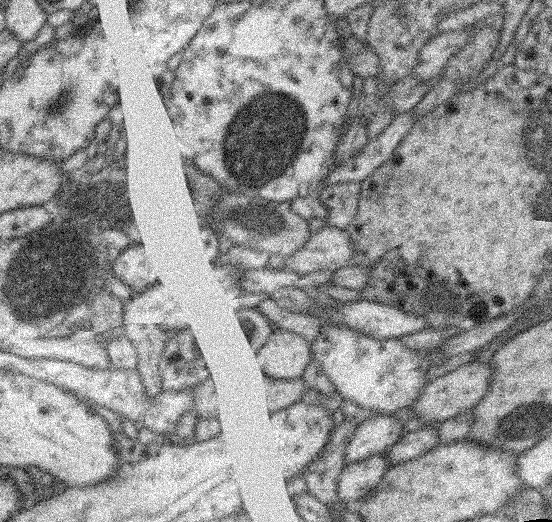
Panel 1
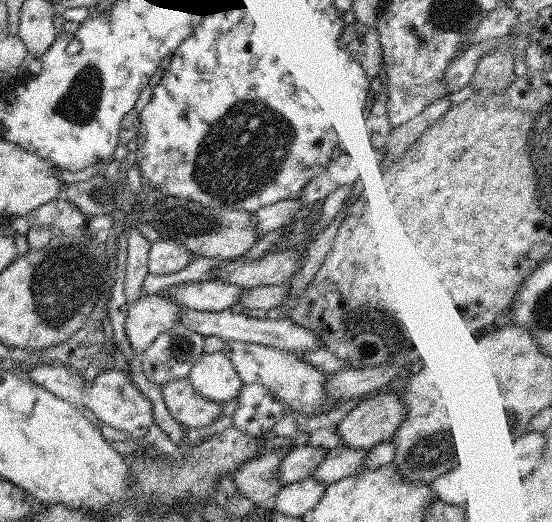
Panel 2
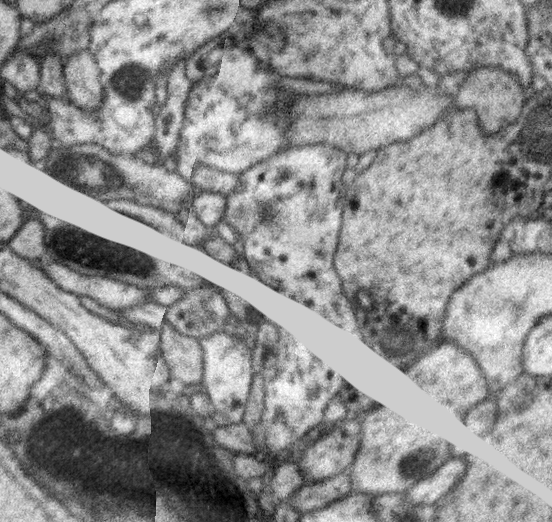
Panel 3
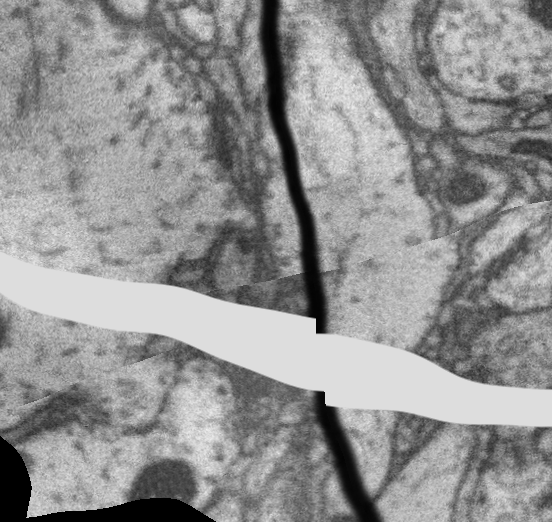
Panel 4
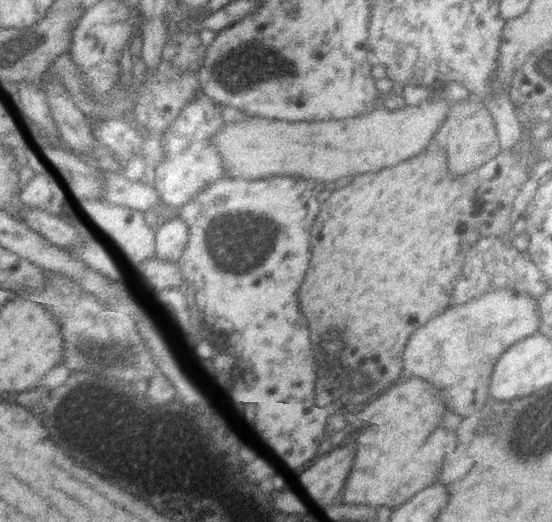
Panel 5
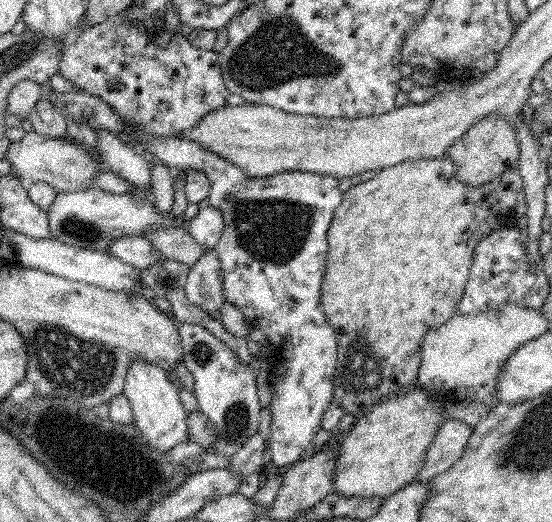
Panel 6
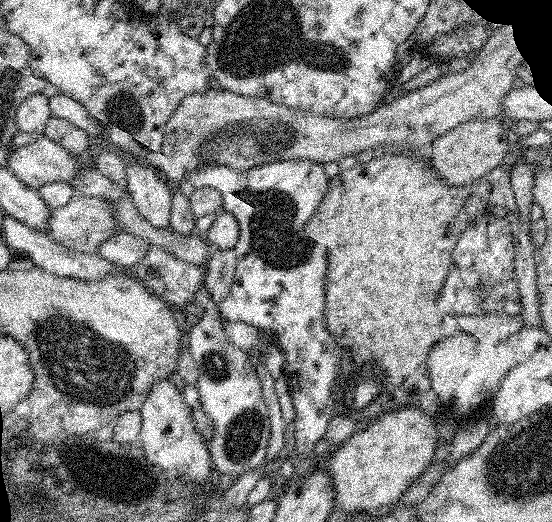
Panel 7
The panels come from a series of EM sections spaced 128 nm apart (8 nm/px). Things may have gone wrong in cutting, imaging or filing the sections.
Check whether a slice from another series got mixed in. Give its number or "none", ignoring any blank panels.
4

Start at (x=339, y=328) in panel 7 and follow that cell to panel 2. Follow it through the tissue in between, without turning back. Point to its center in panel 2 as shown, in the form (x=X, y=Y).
(x=476, y=207)

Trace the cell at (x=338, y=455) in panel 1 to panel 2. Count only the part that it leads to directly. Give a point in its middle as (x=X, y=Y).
(x=257, y=479)

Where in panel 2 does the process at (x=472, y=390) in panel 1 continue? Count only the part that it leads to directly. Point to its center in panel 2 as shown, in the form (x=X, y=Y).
(x=376, y=421)

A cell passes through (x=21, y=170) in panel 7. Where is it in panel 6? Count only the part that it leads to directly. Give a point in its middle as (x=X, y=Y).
(x=66, y=166)

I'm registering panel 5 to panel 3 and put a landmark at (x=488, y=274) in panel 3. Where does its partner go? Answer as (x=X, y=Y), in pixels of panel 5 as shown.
(x=460, y=301)

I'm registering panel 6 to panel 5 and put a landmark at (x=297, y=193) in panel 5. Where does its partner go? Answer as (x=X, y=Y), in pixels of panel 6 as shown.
(x=319, y=188)

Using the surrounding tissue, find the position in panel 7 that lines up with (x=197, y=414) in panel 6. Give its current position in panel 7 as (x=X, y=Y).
(x=209, y=422)

